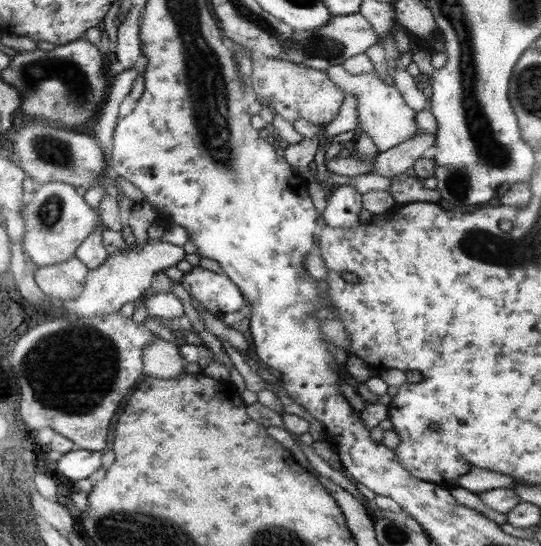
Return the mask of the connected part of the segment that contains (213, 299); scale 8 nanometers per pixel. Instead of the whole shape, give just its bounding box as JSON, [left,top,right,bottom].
[179,266,246,314]

